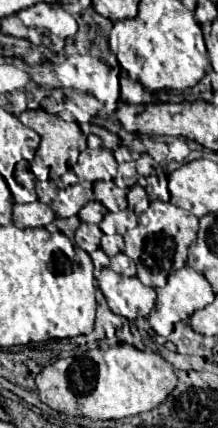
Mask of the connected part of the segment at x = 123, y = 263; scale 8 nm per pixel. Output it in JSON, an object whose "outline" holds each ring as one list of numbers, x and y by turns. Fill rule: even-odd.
{"outline":[[118,253,112,257,112,269,120,275,136,275,136,265,124,253]]}

